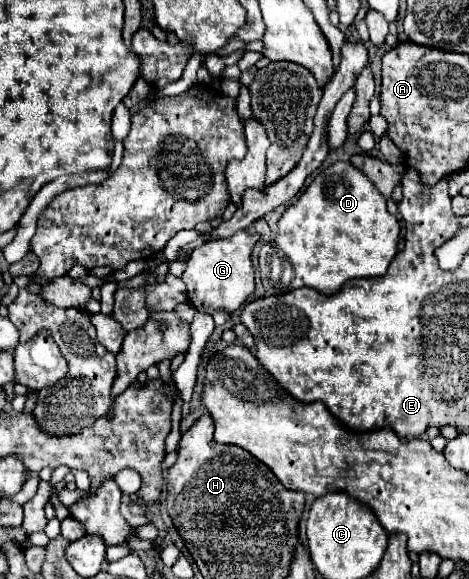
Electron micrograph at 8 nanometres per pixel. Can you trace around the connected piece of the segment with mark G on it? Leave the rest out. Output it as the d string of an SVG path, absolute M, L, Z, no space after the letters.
M242 230L226 240L212 240L194 248L190 254L188 266L182 274L186 284L186 296L194 304L196 310L212 314L222 308L226 312L238 310L246 298L254 292L254 268L252 268L252 248L256 244L256 236L248 230Z

